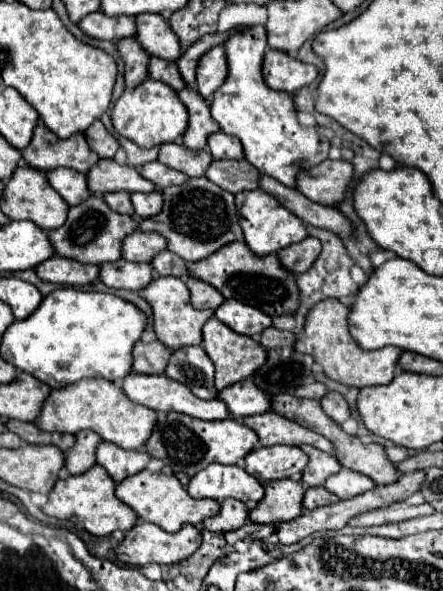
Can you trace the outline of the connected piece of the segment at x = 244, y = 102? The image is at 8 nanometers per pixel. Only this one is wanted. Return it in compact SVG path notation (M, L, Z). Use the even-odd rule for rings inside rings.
M251 25L229 35L223 47L227 57L227 79L213 95L211 117L225 133L241 139L245 159L257 167L257 171L287 187L295 187L295 177L301 169L315 167L327 159L329 139L321 137L317 127L299 125L289 93L279 93L265 85L261 77L261 63L267 49L267 33L263 25Z

